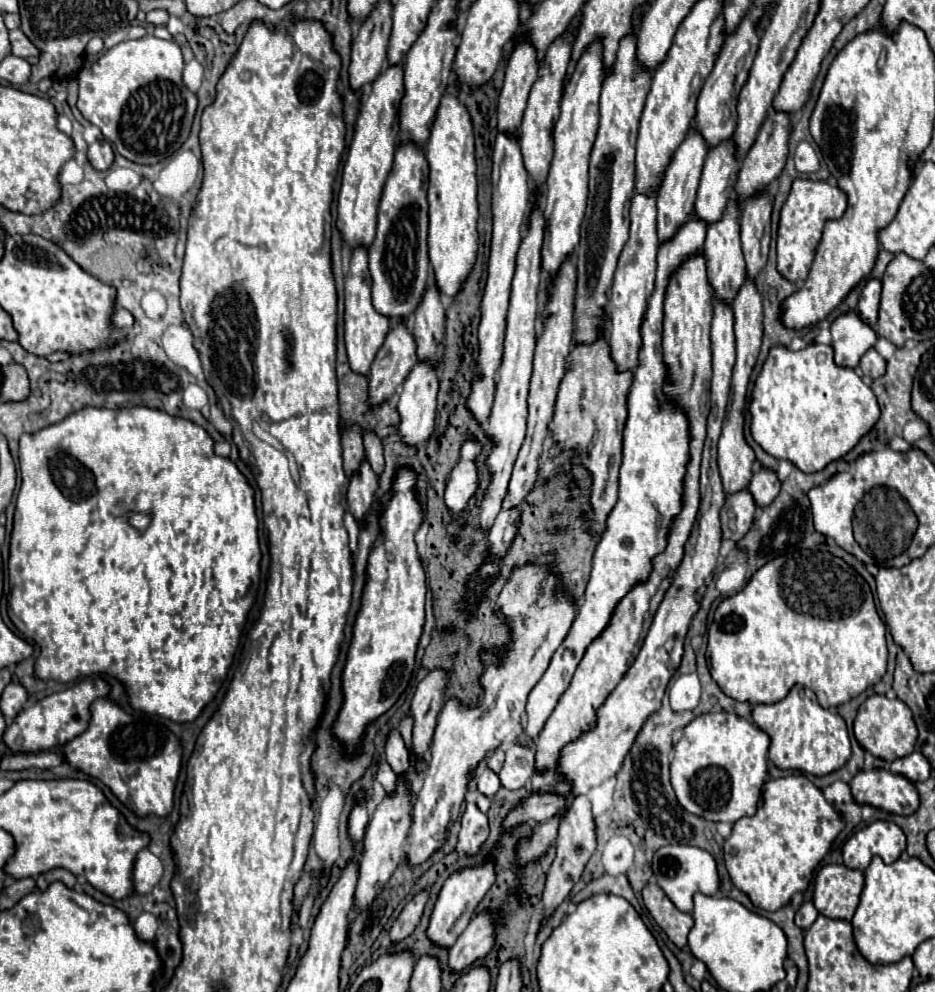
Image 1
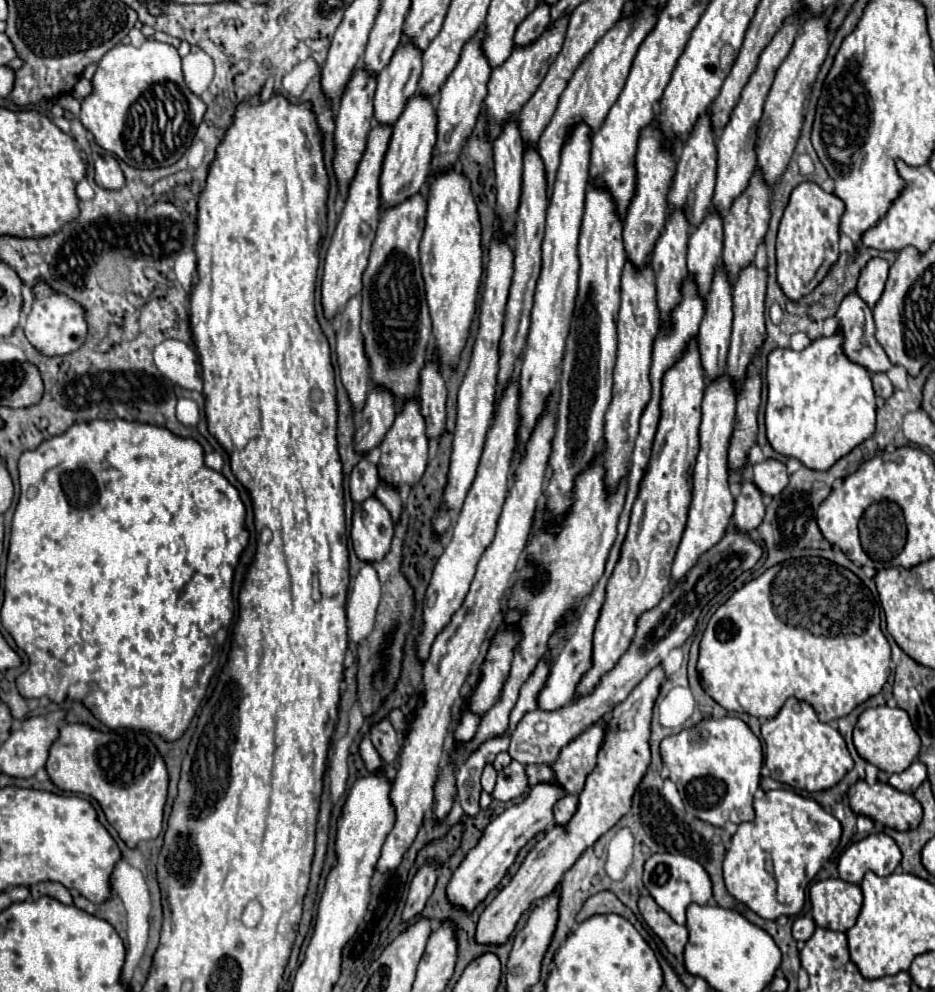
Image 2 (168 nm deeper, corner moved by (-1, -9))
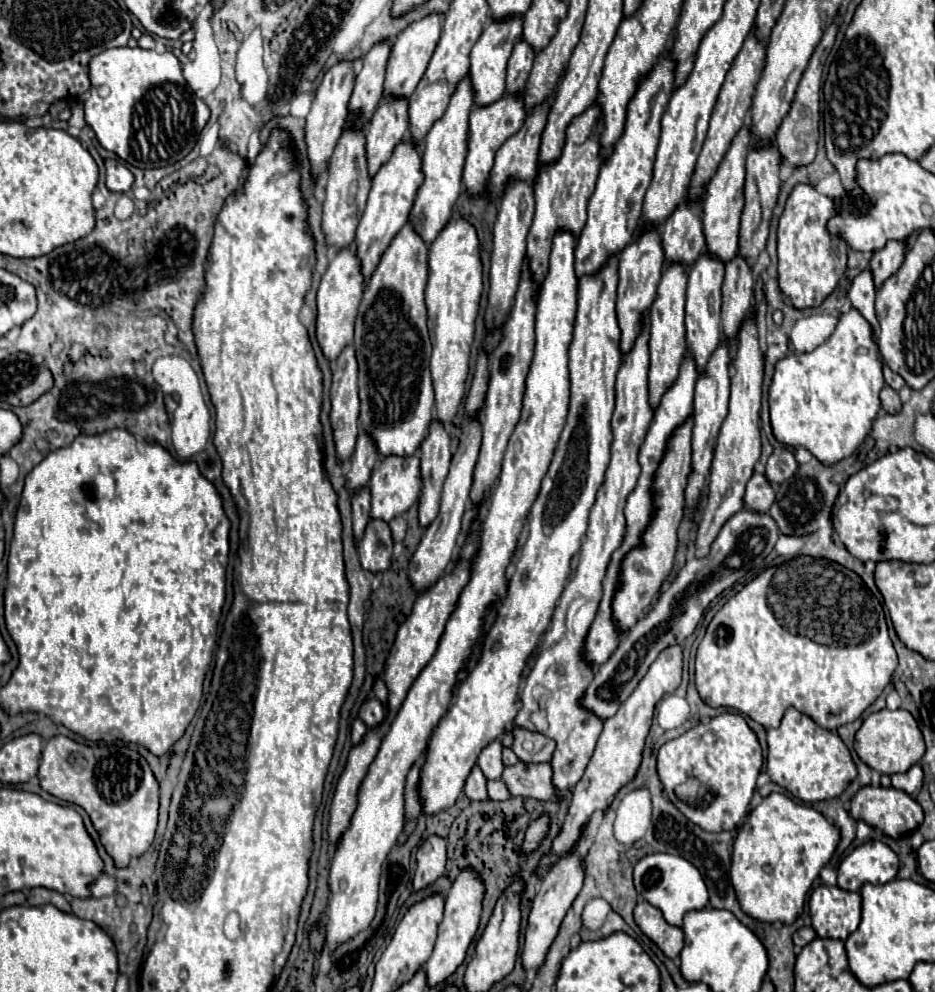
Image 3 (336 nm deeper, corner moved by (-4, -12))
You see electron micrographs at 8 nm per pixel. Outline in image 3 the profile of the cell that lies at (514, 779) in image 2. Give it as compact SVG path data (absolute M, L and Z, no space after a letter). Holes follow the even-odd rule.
M501 779L489 781L487 783L487 791L489 791L489 799L493 799L493 801L507 801L507 799L511 799L509 789L505 787L505 783L501 783Z

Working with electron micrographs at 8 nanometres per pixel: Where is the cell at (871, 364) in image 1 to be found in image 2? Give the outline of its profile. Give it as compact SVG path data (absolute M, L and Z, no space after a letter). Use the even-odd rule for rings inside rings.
M872 374L872 384L874 384L874 392L876 392L876 396L880 396L880 398L890 398L892 396L892 384L890 384L890 380L888 380L888 376L886 374Z

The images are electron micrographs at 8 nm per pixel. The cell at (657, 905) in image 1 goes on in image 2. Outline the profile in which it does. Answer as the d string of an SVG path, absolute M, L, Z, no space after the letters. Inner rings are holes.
M642 894L638 900L638 910L646 924L652 928L652 932L666 944L668 952L674 956L680 956L684 952L684 946L688 942L688 930L686 926L678 926L656 902L650 894Z

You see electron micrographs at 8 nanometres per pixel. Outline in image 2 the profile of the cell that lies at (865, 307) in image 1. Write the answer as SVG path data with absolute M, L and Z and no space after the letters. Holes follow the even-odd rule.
M872 258L862 268L856 290L862 296L862 300L866 300L866 304L874 306L878 302L878 298L882 296L884 282L886 282L886 276L888 276L888 268L890 268L890 264L884 258Z

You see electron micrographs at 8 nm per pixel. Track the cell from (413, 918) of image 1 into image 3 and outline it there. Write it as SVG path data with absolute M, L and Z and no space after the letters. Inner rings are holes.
M431 835L417 851L417 869L413 877L413 889L421 891L433 885L445 871L445 839Z

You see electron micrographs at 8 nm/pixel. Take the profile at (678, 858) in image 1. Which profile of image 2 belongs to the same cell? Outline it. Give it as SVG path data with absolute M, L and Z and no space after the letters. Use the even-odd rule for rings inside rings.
M652 854L646 862L644 862L644 874L642 874L642 882L648 888L650 896L656 900L656 904L666 910L670 914L670 918L676 924L686 924L686 906L696 902L696 904L708 904L708 900L712 898L712 882L708 878L708 874L704 872L704 868L682 854Z

